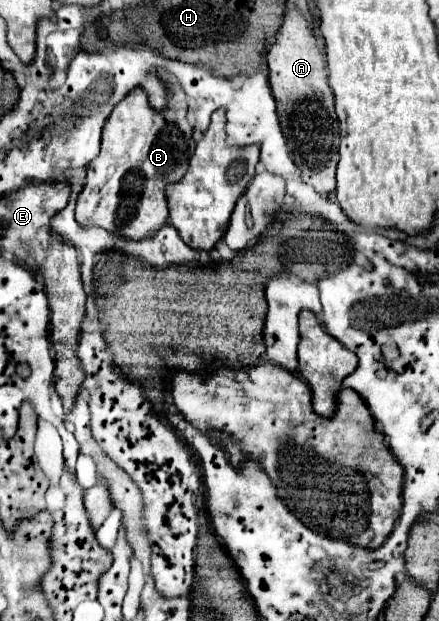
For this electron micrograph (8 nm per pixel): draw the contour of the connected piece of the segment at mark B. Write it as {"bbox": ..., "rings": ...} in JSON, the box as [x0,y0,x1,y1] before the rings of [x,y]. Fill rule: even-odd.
{"bbox":[75,69,195,239],"rings":[[[163,69],[159,75],[167,81],[165,109],[153,109],[143,87],[135,87],[109,115],[101,135],[101,151],[87,165],[87,183],[77,199],[75,217],[79,225],[97,225],[127,239],[143,239],[143,235],[157,231],[167,221],[165,187],[185,175],[195,141],[193,127],[185,121],[185,91],[169,71]]]}

